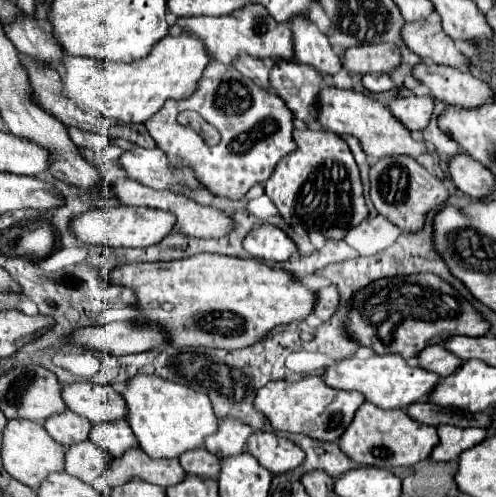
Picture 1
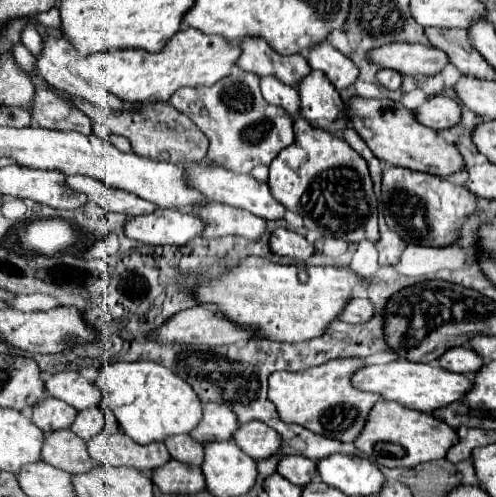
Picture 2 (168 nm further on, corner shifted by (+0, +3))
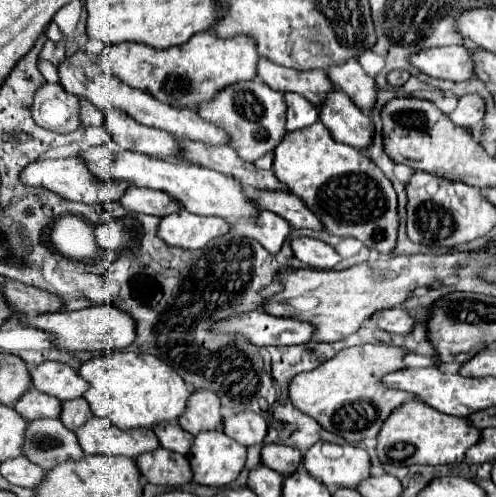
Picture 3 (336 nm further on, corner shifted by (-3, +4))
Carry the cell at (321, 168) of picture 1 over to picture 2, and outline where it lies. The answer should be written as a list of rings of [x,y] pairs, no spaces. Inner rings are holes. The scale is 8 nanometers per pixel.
[[[302,117],[294,121],[294,135],[296,135],[296,141],[290,147],[282,149],[278,157],[270,163],[268,185],[272,189],[272,195],[278,201],[282,201],[282,205],[288,211],[302,213],[304,227],[310,233],[318,233],[322,237],[340,237],[340,239],[346,239],[348,243],[360,243],[362,239],[370,239],[376,243],[380,239],[378,199],[374,193],[374,185],[368,173],[366,161],[344,139],[312,127]]]

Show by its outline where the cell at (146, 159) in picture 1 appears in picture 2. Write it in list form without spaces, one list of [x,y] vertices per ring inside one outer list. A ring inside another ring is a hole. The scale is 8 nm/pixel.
[[[186,163],[184,167],[186,167],[188,183],[194,189],[198,189],[204,197],[208,197],[210,201],[246,209],[246,211],[250,211],[250,213],[254,213],[262,219],[268,219],[268,221],[284,219],[286,207],[272,197],[268,183],[260,183],[252,175],[240,175],[240,173],[234,173],[234,171],[226,171],[222,167],[206,167],[206,165],[198,165],[198,163]]]

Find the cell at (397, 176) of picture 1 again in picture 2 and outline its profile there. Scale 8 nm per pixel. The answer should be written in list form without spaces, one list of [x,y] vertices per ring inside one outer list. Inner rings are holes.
[[[386,167],[382,173],[382,201],[386,223],[402,241],[426,247],[448,247],[460,239],[460,221],[476,211],[478,197],[472,195],[466,187],[456,187],[448,179],[430,173],[420,173],[404,167]]]

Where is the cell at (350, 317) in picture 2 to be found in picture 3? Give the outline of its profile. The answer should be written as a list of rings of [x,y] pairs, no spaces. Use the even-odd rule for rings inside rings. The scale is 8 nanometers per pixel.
[[[395,306],[395,308],[387,308],[387,310],[379,310],[375,312],[369,322],[373,326],[379,326],[381,330],[387,332],[395,332],[395,334],[407,334],[413,328],[413,320],[409,318],[409,314],[405,312],[403,306]]]

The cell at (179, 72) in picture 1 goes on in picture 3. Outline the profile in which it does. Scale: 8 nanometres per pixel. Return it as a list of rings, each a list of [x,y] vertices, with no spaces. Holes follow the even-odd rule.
[[[197,32],[185,44],[165,50],[157,50],[137,42],[113,44],[103,50],[95,64],[101,68],[101,72],[119,76],[123,84],[149,92],[153,98],[165,104],[193,108],[201,100],[211,100],[217,90],[225,88],[225,84],[251,80],[255,76],[257,60],[259,54],[255,50],[255,44],[247,36],[223,40],[211,32]]]

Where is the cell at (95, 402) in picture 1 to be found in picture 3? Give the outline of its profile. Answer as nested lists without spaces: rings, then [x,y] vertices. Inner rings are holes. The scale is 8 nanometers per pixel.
[[[61,362],[39,364],[37,368],[31,370],[31,378],[37,390],[55,396],[61,402],[81,398],[89,390],[87,380],[83,380],[69,364]]]

